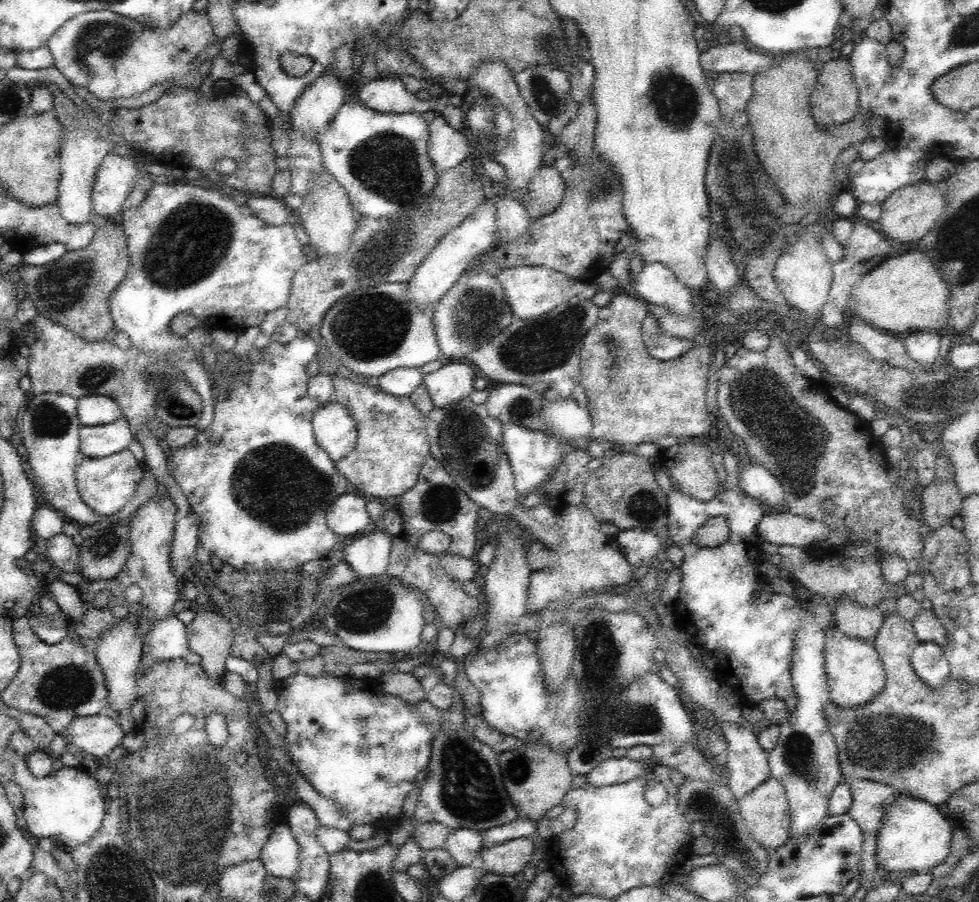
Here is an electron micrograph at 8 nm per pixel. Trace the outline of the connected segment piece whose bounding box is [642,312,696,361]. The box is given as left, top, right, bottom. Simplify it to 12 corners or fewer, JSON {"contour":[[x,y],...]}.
{"contour":[[649,312],[642,340],[652,358],[678,358],[696,343],[664,332]]}

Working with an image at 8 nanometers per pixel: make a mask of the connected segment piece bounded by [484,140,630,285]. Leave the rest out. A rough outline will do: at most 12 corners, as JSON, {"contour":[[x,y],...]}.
{"contour":[[560,140],[560,206],[484,257],[594,283],[630,233],[623,186]]}

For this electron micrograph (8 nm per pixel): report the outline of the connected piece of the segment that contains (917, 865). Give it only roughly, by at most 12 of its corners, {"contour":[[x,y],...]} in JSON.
{"contour":[[898,797],[884,813],[875,860],[930,872],[953,826],[937,805]]}

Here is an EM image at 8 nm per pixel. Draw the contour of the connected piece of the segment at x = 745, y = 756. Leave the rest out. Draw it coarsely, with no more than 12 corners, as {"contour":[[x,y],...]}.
{"contour":[[719,723],[725,781],[739,801],[770,776],[769,752],[750,724]]}

